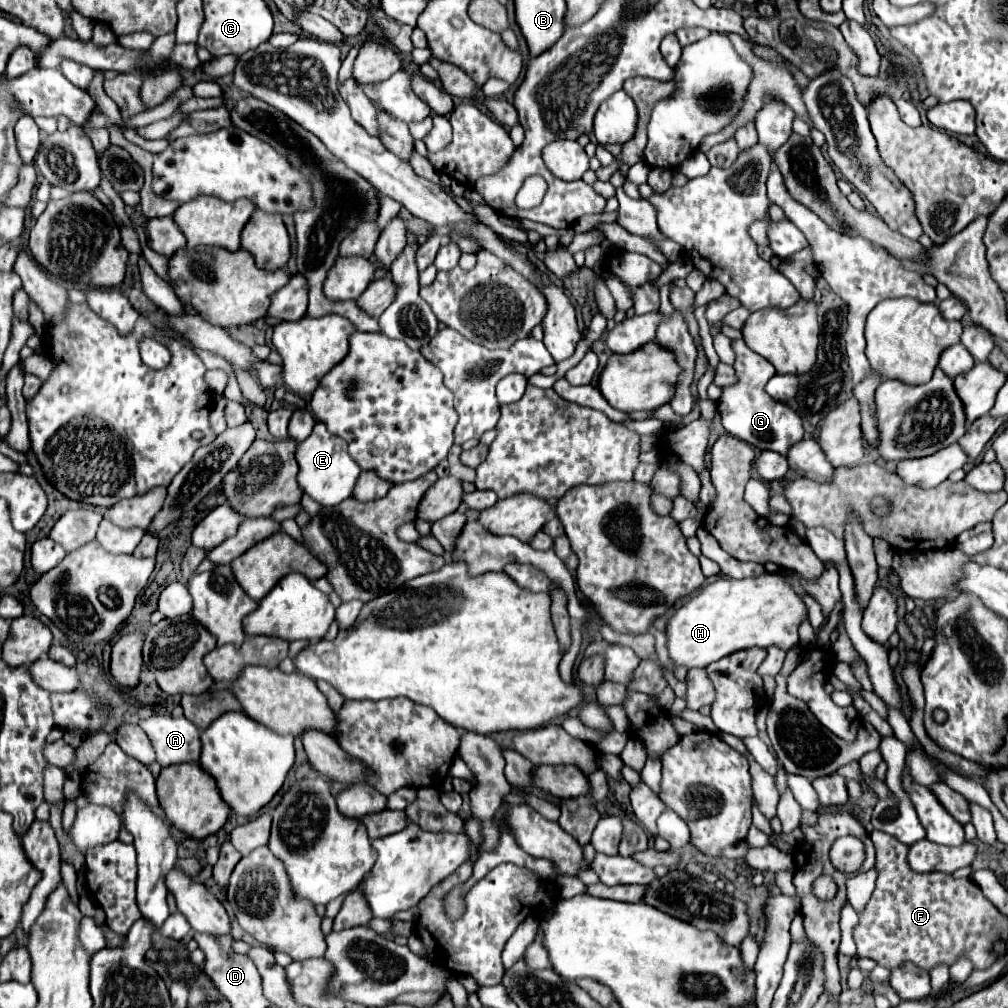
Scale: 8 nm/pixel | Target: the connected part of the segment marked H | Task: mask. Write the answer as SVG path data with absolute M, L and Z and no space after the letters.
M764 574L742 580L732 578L716 578L704 588L696 590L684 606L680 606L674 616L668 620L666 636L668 636L668 652L676 666L688 668L706 668L708 664L746 648L770 648L776 646L780 650L790 650L798 644L798 626L808 618L808 606L802 596L788 584L788 580L780 574Z

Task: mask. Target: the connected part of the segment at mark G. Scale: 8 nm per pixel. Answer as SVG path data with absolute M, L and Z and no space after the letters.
M734 340L732 342L736 360L734 360L734 370L736 370L736 382L732 386L726 386L722 390L722 396L718 400L718 412L722 418L722 426L726 428L728 434L756 446L762 450L776 450L780 454L786 454L788 448L796 442L802 440L804 428L800 416L786 404L772 400L772 396L766 394L764 386L768 380L776 374L774 366L752 352L744 340Z

